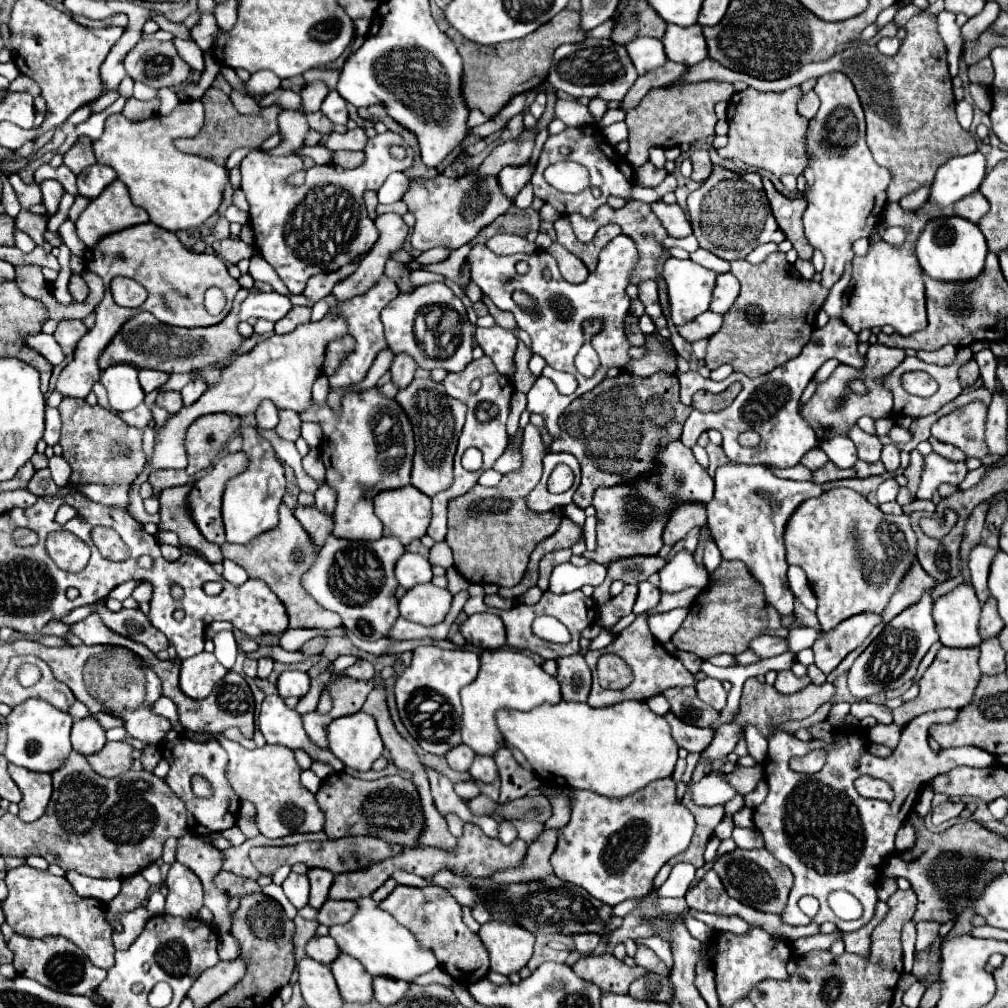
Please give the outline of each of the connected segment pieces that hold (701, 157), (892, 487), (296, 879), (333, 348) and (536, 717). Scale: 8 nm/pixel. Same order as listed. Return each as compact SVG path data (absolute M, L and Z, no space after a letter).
M693 151L689 159L693 161L691 179L697 181L697 183L705 181L705 179L711 175L711 159L709 159L709 151Z
M885 479L885 481L877 487L877 501L879 501L879 503L893 501L893 499L897 497L897 491L899 491L899 485L897 485L893 479Z
M291 873L285 883L283 883L283 891L287 895L287 899L297 907L305 907L307 901L309 901L309 879L305 875L297 875L297 873Z
M343 335L341 339L331 341L327 345L323 373L325 375L333 375L335 373L335 367L339 367L339 363L343 361L343 355L347 355L347 351L351 351L353 345L355 345L355 339L351 339L351 335Z
M559 701L555 705L543 703L531 711L501 709L495 713L495 721L507 745L517 747L541 781L551 787L559 787L561 781L573 789L591 789L605 797L625 797L651 781L671 777L677 763L679 747L669 733L669 723L665 717L655 715L645 701L621 701L607 709L593 709L587 703L577 701Z

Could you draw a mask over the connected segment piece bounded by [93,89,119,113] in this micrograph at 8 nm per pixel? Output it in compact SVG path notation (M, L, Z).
M111 89L111 91L105 93L97 103L93 103L93 113L99 113L99 111L107 109L111 103L117 101L117 97L119 97L119 91L117 91L117 89Z

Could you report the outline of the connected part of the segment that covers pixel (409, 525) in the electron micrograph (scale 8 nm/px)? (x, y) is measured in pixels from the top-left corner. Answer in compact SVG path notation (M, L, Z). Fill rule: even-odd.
M413 485L401 491L383 491L375 497L375 515L385 527L385 535L401 539L409 545L427 533L431 521L431 499Z

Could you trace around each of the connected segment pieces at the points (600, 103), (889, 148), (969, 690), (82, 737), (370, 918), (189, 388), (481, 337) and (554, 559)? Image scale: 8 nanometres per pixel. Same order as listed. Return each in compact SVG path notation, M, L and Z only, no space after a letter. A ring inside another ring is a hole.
M599 97L591 99L589 111L591 111L591 115L593 115L597 121L601 121L603 115L605 115L605 111L607 111L607 101L603 101L603 99L599 99Z
M921 11L919 15L909 19L907 37L903 39L901 49L895 57L885 57L877 51L875 45L861 43L839 55L833 55L827 61L807 63L799 71L775 81L739 75L735 71L727 71L719 63L713 63L711 59L703 59L701 63L687 67L681 79L671 85L693 83L703 79L717 79L729 83L745 81L757 91L781 93L785 89L799 87L811 77L821 77L831 71L841 71L855 83L867 117L867 145L875 161L891 171L891 183L887 189L889 201L899 201L901 197L917 191L923 185L931 185L939 165L947 163L951 157L977 151L977 142L957 121L956 100L953 99L945 45L937 33L937 17L927 11Z
M941 647L935 661L931 663L931 667L925 671L925 675L919 681L919 695L893 709L893 721L901 727L905 727L911 719L915 719L917 715L929 713L929 711L937 711L937 709L963 709L967 703L971 703L973 691L979 683L981 671L977 665L979 659L979 647L971 647L971 649L951 649L951 647Z
M93 715L79 719L71 727L71 743L73 749L79 751L81 755L91 755L107 743L105 729L99 725L99 721Z
M357 899L357 913L351 917L351 921L343 925L333 925L329 929L329 935L335 939L341 953L359 959L371 975L411 981L415 975L427 973L437 965L431 951L421 949L417 939L411 935L411 931L401 927L393 919L393 915L383 911L379 903L373 899Z
M199 375L197 379L189 381L183 389L181 389L181 395L183 395L183 403L195 403L195 399L199 399L203 395L203 391L207 389L207 381Z
M495 325L491 329L477 327L475 339L477 339L477 345L483 349L483 353L491 357L497 371L511 379L513 377L513 353L519 343L517 337L511 331Z
M561 549L561 551L551 551L547 553L543 559L541 559L541 565L539 565L539 583L537 587L541 591L547 591L547 585L549 585L549 577L551 577L551 571L555 565L559 563L565 563L571 559L571 549Z

